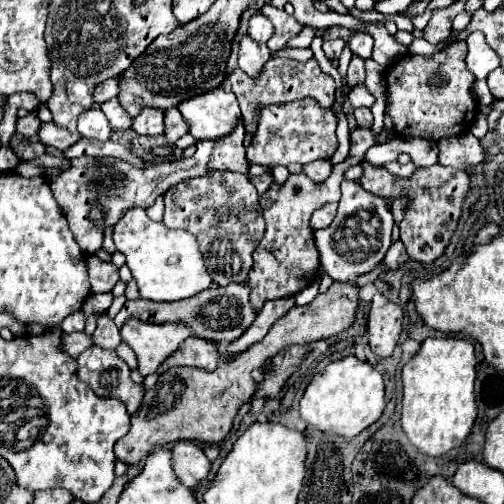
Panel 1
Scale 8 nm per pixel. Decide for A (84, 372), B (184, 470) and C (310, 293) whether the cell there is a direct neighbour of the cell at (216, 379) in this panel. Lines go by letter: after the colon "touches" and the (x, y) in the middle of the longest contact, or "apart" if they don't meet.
A: touches (140, 403)
B: touches (190, 440)
C: touches (309, 302)

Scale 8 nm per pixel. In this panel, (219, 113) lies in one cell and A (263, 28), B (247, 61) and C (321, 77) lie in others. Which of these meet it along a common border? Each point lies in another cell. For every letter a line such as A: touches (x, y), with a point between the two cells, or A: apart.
A: apart
B: apart
C: touches (237, 100)

